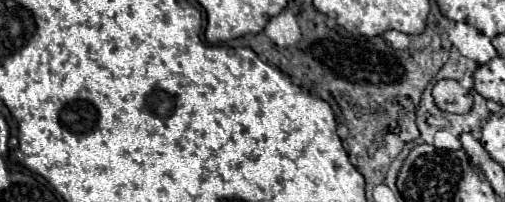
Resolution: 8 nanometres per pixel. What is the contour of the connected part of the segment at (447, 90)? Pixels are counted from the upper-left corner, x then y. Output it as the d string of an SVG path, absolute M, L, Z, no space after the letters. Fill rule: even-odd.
M451 79L437 81L431 95L435 105L447 113L469 113L473 105L473 95Z

